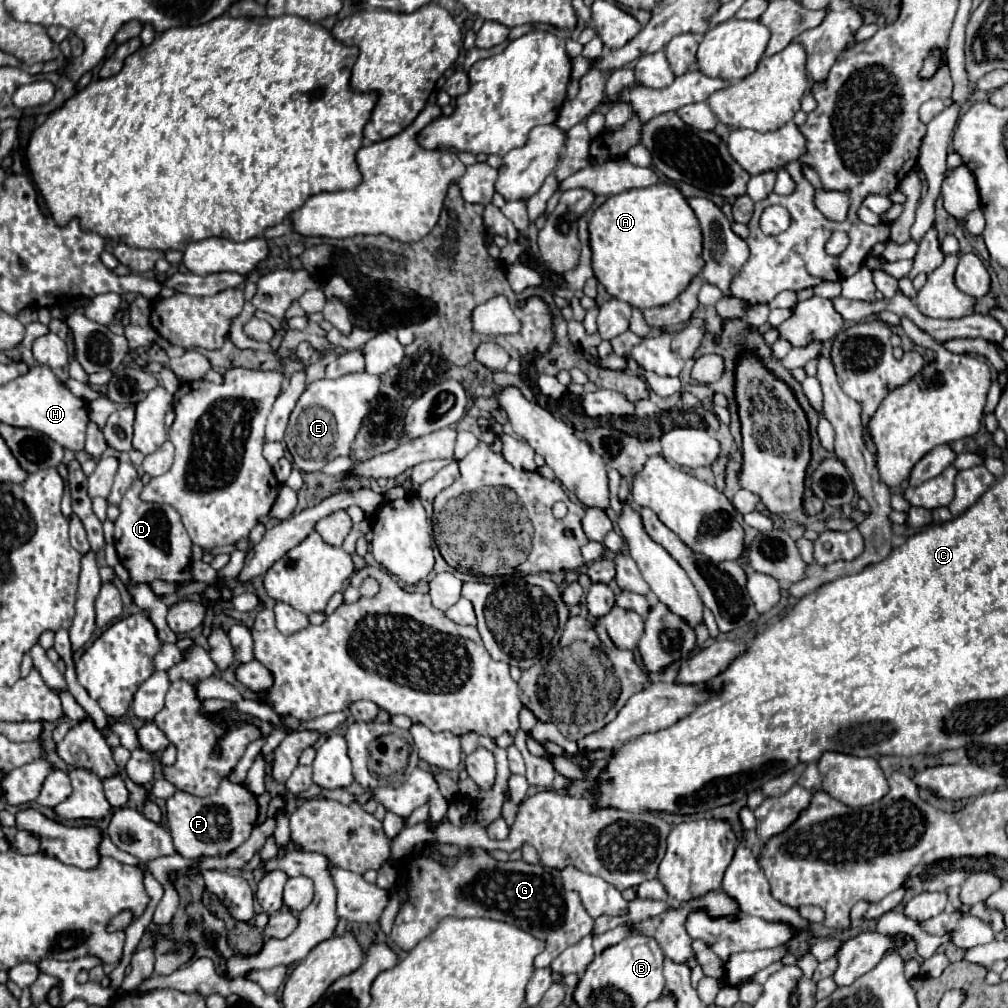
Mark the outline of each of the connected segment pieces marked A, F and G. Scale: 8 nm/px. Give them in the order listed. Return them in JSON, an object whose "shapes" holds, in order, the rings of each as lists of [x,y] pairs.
{"shapes":[[[[656,183],[644,189],[630,189],[618,195],[610,195],[588,221],[592,269],[594,277],[604,285],[610,297],[626,301],[636,309],[660,307],[674,301],[704,267],[702,259],[702,233],[698,219],[688,205],[686,195],[664,183]]],[[[224,779],[212,797],[196,797],[184,791],[176,791],[166,801],[168,831],[174,839],[174,847],[184,857],[226,857],[238,849],[258,823],[258,803],[246,785],[230,783]]],[[[436,845],[436,847],[444,855],[458,857],[460,861],[452,869],[446,869],[438,861],[424,857],[424,855],[414,855],[412,859],[408,859],[408,863],[404,867],[404,883],[408,883],[410,901],[406,905],[402,905],[402,909],[394,921],[392,933],[390,933],[392,941],[398,947],[410,951],[418,941],[428,937],[444,917],[486,917],[486,919],[494,919],[494,921],[512,923],[516,927],[532,933],[532,937],[546,941],[546,949],[534,959],[534,967],[544,969],[544,967],[550,967],[550,963],[566,947],[578,943],[586,935],[592,935],[594,919],[586,913],[578,893],[564,891],[562,881],[558,879],[558,875],[554,871],[550,871],[542,865],[530,865],[526,861],[500,863],[500,861],[492,859],[484,849],[472,849],[472,853],[468,853],[468,849],[460,849],[454,845]]]]}

